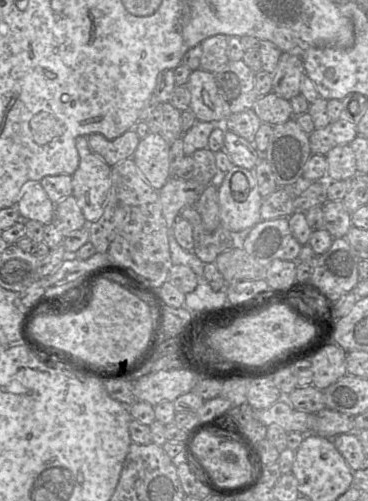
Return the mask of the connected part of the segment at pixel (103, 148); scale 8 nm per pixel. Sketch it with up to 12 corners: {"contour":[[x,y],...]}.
{"contour":[[134,129],[113,140],[88,136],[91,149],[111,167],[133,158],[140,140]]}

